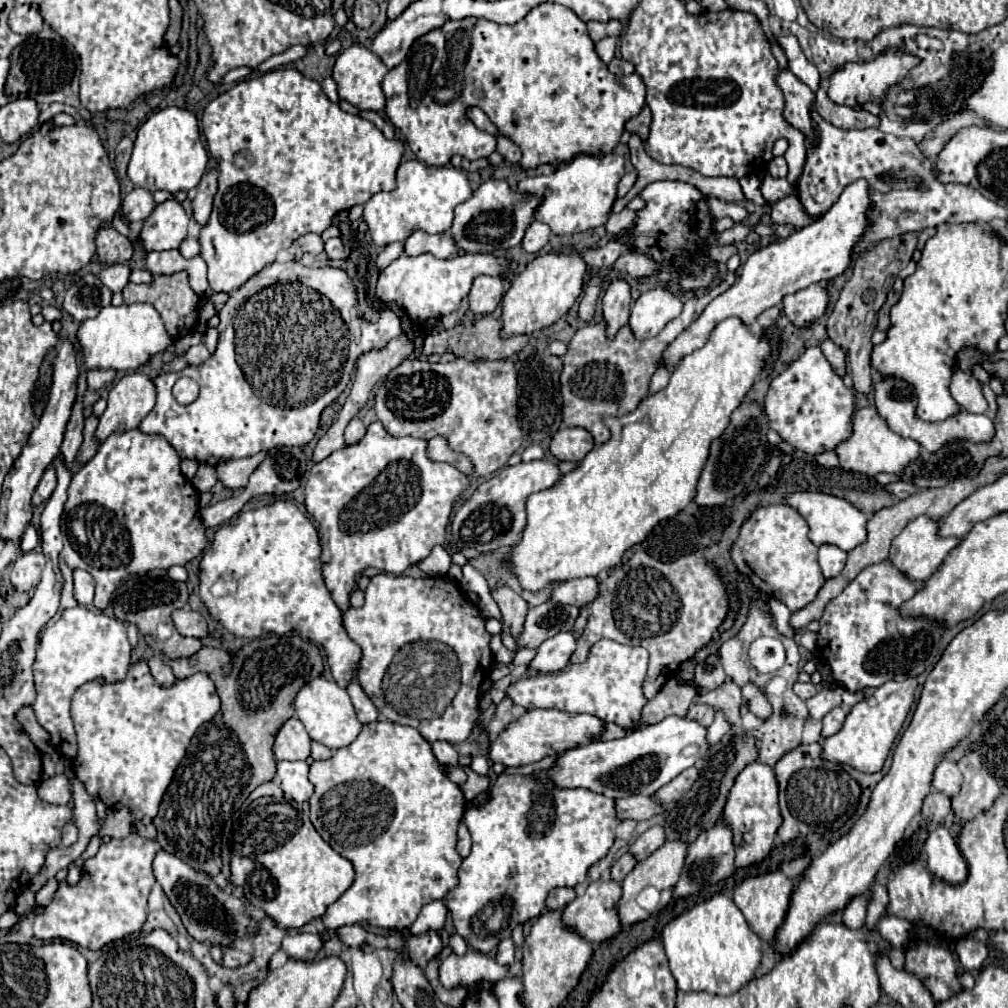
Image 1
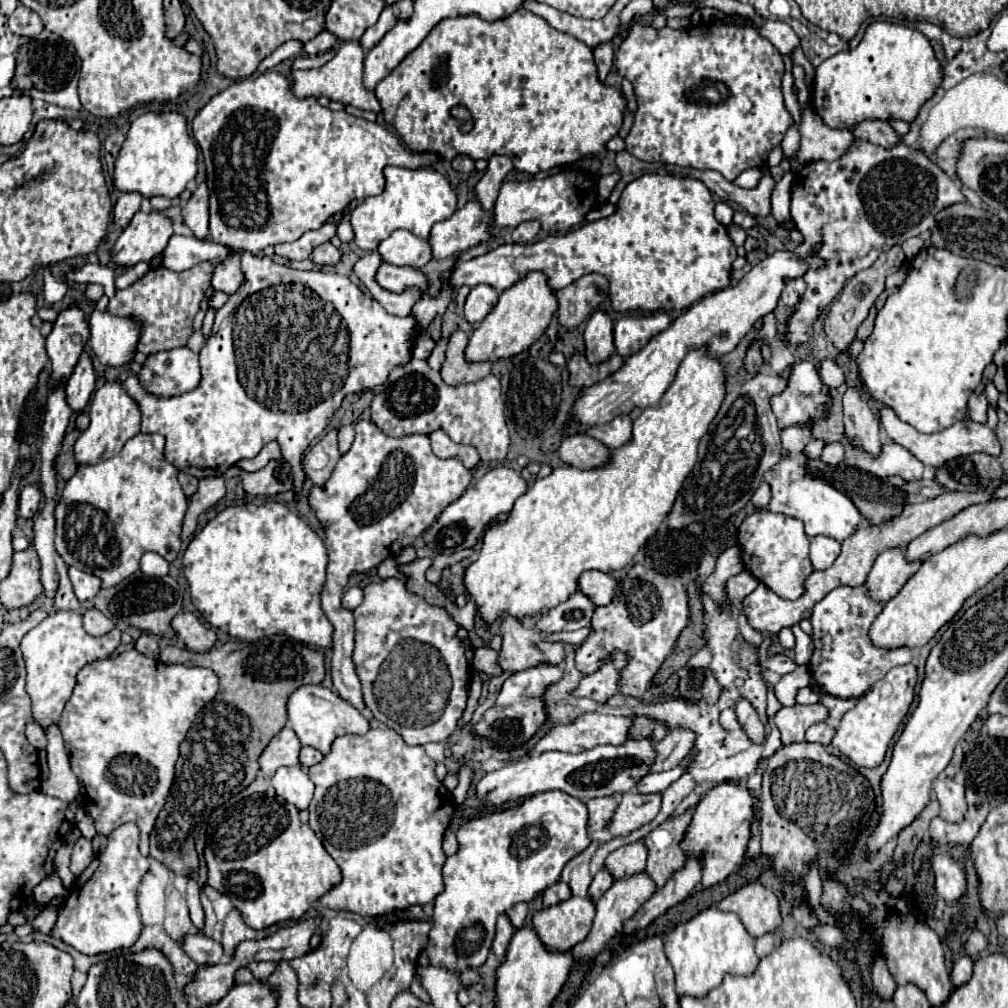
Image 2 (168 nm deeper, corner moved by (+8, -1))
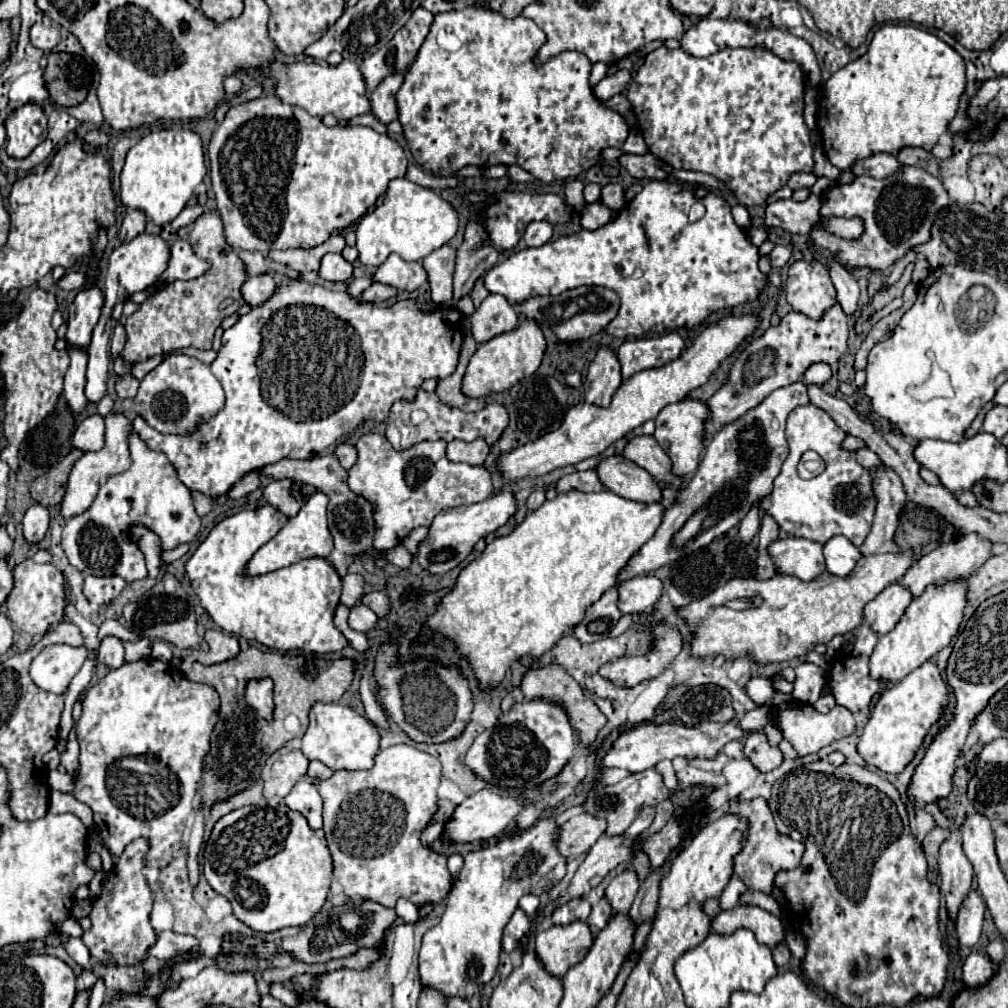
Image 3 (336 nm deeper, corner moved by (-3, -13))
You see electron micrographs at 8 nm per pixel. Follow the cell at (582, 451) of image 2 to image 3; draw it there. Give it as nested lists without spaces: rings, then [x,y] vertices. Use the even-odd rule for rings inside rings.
[[[623,456],[605,458],[595,470],[603,486],[621,498],[647,504],[661,500],[661,484],[647,470]]]

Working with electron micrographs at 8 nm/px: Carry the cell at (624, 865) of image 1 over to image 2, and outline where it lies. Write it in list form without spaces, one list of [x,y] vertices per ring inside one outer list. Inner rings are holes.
[[[608,868],[598,870],[598,874],[594,876],[594,880],[592,880],[592,884],[590,884],[588,896],[590,896],[594,902],[598,902],[598,900],[602,898],[602,894],[612,886],[612,882],[614,882],[614,876],[612,876],[612,872],[610,872]]]

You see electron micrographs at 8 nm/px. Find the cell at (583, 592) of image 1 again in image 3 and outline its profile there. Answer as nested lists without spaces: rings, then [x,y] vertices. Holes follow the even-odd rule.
[[[637,576],[619,586],[619,610],[623,614],[645,612],[657,604],[663,594],[663,582],[657,576]]]

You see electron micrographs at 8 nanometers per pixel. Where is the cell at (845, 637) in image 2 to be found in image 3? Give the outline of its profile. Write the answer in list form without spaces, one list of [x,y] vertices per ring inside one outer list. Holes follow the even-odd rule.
[[[863,622],[859,628],[845,634],[845,646],[843,646],[841,658],[835,658],[833,666],[831,666],[831,682],[829,684],[831,684],[833,696],[839,706],[845,706],[853,714],[861,712],[861,710],[869,710],[873,696],[879,694],[883,688],[887,688],[887,684],[883,680],[877,682],[877,680],[869,678],[869,656],[877,644],[877,638],[879,638],[879,634],[869,630],[869,626],[865,626],[865,622]]]

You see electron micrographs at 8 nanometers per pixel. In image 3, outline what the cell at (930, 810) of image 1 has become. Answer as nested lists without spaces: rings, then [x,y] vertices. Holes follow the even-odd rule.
[[[933,828],[933,832],[927,834],[927,838],[923,840],[923,848],[925,848],[925,854],[929,858],[929,864],[937,864],[937,852],[939,852],[939,846],[943,844],[945,838],[949,838],[949,830],[945,828]]]

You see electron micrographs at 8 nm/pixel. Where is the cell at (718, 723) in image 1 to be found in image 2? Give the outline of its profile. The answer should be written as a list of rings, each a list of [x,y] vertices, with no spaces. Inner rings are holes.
[[[692,750],[682,764],[674,766],[672,770],[666,770],[666,772],[658,772],[658,774],[648,774],[646,778],[642,778],[642,782],[638,784],[638,792],[642,794],[652,794],[652,792],[664,792],[672,782],[676,782],[688,768],[690,768],[690,762],[694,760],[696,756],[696,750]]]

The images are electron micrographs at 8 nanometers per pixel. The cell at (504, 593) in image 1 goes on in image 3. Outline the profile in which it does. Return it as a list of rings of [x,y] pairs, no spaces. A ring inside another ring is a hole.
[[[535,660],[535,666],[523,676],[523,682],[521,682],[521,690],[525,694],[525,700],[537,700],[537,698],[545,698],[545,700],[551,700],[555,704],[559,704],[567,716],[569,716],[569,722],[573,726],[573,730],[579,734],[579,740],[581,740],[581,746],[583,748],[591,748],[591,744],[597,740],[597,734],[599,730],[607,724],[607,716],[597,708],[597,704],[593,700],[589,700],[581,686],[557,664],[551,664],[551,666],[543,666],[539,660]]]

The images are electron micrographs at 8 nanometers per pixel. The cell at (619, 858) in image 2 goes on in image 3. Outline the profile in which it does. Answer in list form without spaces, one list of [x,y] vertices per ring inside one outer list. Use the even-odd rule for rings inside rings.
[[[625,870],[619,876],[615,876],[605,890],[605,898],[611,904],[611,916],[627,914],[637,890],[639,890],[639,878],[633,870]]]

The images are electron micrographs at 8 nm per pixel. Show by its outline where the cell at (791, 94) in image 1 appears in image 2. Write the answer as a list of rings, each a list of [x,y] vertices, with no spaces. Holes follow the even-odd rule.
[[[808,104],[800,110],[800,148],[794,156],[798,164],[806,164],[812,160],[834,160],[846,152],[846,146],[854,140],[850,130],[828,128],[822,118]]]

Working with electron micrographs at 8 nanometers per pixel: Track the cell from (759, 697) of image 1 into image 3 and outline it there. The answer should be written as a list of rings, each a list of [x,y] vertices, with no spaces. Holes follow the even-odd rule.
[[[763,732],[749,734],[743,746],[743,754],[759,772],[771,772],[783,762],[783,754],[779,752],[779,748],[769,746],[767,736]]]

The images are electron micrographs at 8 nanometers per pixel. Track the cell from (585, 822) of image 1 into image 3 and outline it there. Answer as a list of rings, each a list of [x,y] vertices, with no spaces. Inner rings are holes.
[[[543,818],[525,832],[501,838],[497,844],[487,846],[479,852],[469,852],[465,856],[465,866],[459,874],[457,884],[449,892],[447,908],[441,916],[441,922],[435,928],[427,930],[423,936],[423,944],[419,950],[419,974],[423,986],[437,988],[447,996],[469,1000],[495,976],[501,952],[501,932],[513,916],[519,898],[525,894],[539,896],[565,876],[565,860],[557,854],[557,834],[559,826],[555,824],[555,820]]]

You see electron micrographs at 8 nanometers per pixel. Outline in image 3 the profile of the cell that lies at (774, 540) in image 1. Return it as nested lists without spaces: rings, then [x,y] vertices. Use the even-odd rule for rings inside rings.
[[[779,538],[769,546],[769,554],[781,574],[811,582],[825,572],[823,546],[807,538]]]

